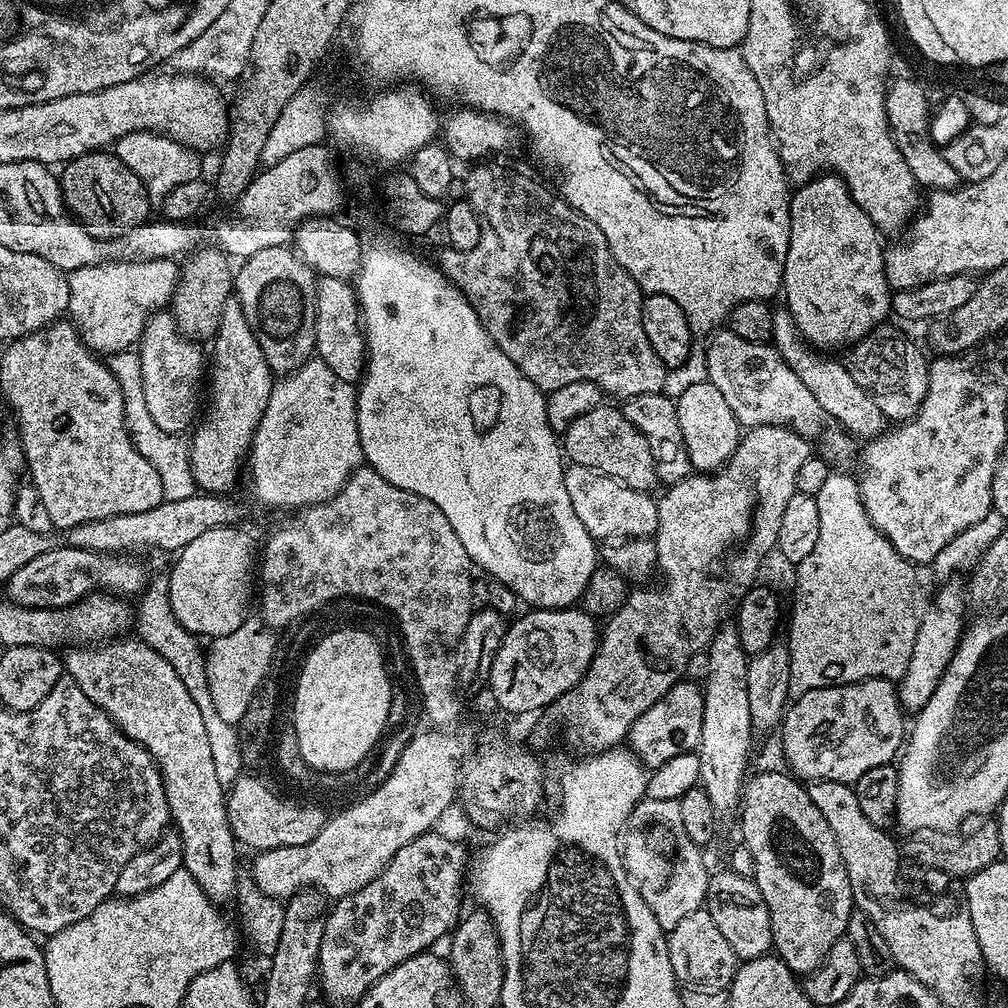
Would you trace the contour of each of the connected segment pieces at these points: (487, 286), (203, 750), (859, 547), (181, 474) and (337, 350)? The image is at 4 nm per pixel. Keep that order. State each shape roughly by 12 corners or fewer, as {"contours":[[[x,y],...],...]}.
{"contours":[[[463,177],[438,266],[546,394],[663,392],[641,292],[534,177]],[[139,638],[76,646],[63,671],[164,779],[182,867],[238,888],[202,713]],[[830,478],[795,565],[788,695],[910,666],[933,573]],[[135,351],[108,369],[124,399],[134,446],[162,478],[166,500],[197,495],[189,441],[160,429],[142,395]],[[320,276],[315,355],[342,382],[364,375],[360,303],[349,281]]]}

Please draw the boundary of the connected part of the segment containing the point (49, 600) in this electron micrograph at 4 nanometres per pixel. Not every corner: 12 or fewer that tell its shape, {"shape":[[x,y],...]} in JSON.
{"shape":[[59,548],[26,562],[7,595],[67,608],[97,589],[144,591],[131,555]]}

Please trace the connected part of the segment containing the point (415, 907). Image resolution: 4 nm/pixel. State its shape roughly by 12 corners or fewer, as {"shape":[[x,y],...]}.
{"shape":[[406,842],[324,917],[318,988],[355,1005],[462,919],[470,852]]}

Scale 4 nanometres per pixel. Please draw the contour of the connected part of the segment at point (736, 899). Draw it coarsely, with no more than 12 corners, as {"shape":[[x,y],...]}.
{"shape":[[708,878],[706,910],[741,961],[773,951],[755,879]]}

